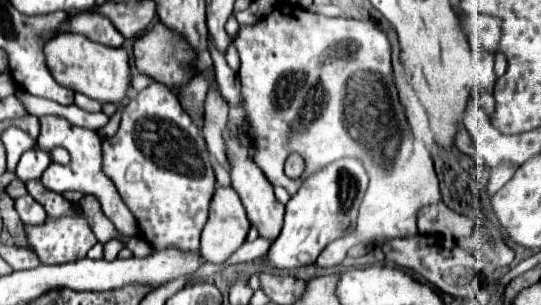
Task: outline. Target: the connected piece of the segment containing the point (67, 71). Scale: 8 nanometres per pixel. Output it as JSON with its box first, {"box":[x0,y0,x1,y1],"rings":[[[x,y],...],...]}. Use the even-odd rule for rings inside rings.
{"box":[43,33,131,103],"rings":[[[63,33],[53,37],[43,51],[45,51],[47,69],[51,69],[55,81],[59,81],[59,85],[63,87],[73,89],[75,93],[83,93],[101,103],[119,103],[129,91],[129,83],[131,83],[129,53],[123,47],[113,49],[113,47],[99,45],[83,35]]]}

